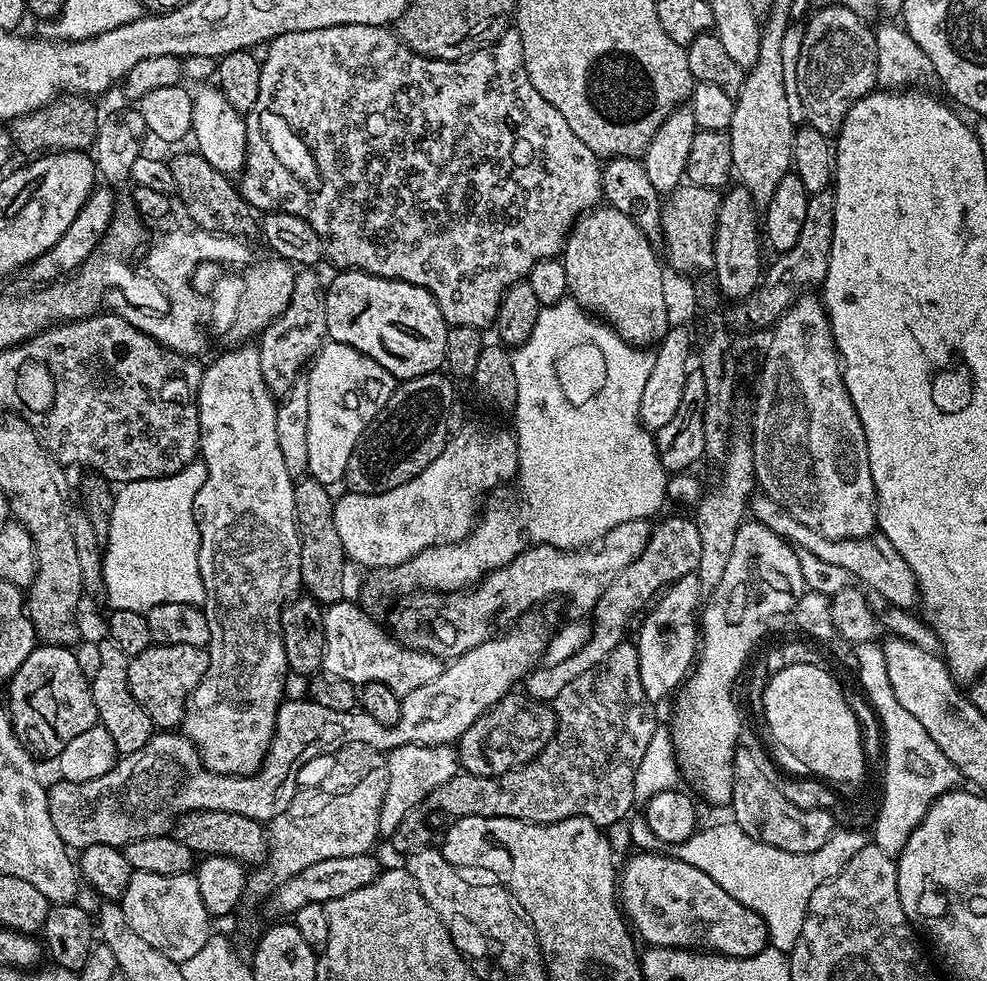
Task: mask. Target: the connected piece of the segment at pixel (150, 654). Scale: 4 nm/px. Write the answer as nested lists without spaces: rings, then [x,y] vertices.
[[[153,644],[142,654],[131,657],[128,662],[130,694],[150,714],[153,725],[160,730],[172,730],[184,719],[186,702],[190,694],[202,682],[208,665],[208,653],[198,646],[170,646]]]

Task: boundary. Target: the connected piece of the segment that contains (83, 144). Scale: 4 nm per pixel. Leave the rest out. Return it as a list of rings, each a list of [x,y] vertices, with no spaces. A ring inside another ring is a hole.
[[[64,94],[45,108],[39,108],[29,116],[21,116],[20,119],[11,121],[10,131],[15,151],[25,152],[25,157],[35,158],[41,154],[82,152],[91,149],[92,143],[96,140],[98,123],[96,108],[92,104],[95,103],[85,96]]]

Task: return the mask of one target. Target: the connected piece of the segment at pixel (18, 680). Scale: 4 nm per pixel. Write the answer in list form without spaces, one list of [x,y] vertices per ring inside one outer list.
[[[41,643],[30,658],[18,666],[6,688],[6,711],[12,718],[12,729],[33,757],[57,758],[78,734],[98,724],[90,677],[82,674],[82,666],[78,666],[78,658],[71,647]]]

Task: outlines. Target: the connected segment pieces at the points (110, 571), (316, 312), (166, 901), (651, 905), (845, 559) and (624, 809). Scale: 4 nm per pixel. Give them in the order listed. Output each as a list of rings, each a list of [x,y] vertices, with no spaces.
[[[197,458],[173,476],[119,485],[115,493],[114,510],[110,514],[108,544],[103,547],[104,579],[106,579],[104,591],[113,609],[130,610],[134,607],[134,601],[128,596],[134,595],[136,588],[148,588],[151,584],[156,587],[155,603],[165,604],[182,597],[186,604],[203,605],[204,587],[202,574],[198,570],[200,535],[194,510],[194,498],[198,490],[202,490],[202,482],[206,482],[206,466],[203,460]]]
[[[316,270],[297,271],[294,292],[290,294],[290,302],[286,302],[286,310],[282,310],[282,314],[278,314],[278,318],[274,318],[274,322],[270,322],[263,332],[259,333],[262,382],[266,382],[273,397],[279,398],[288,393],[290,386],[294,386],[294,382],[305,371],[306,365],[328,340],[325,291],[325,281],[320,281]]]
[[[133,872],[123,896],[118,901],[126,922],[166,958],[175,964],[185,964],[202,946],[206,946],[210,929],[210,917],[206,906],[202,906],[202,894],[192,872],[186,874],[146,874]]]
[[[637,851],[632,855],[627,857],[628,865],[625,868],[623,865],[618,876],[618,899],[635,935],[641,941],[644,939],[645,945],[654,948],[704,949],[721,956],[753,956],[769,947],[764,919],[754,910],[742,906],[738,898],[730,898],[730,894],[726,894],[726,890],[722,890],[722,886],[718,886],[710,874],[702,874],[698,866],[690,866],[690,862],[682,862],[677,856],[667,855],[663,851]]]
[[[763,494],[757,495],[751,501],[750,512],[751,515],[752,512],[756,515],[753,516],[755,523],[766,525],[770,530],[774,530],[774,534],[778,534],[797,549],[805,548],[810,550],[810,554],[823,558],[825,562],[834,562],[849,577],[857,576],[865,589],[873,588],[871,591],[885,602],[896,608],[912,610],[917,607],[918,589],[914,570],[910,570],[906,558],[902,558],[898,550],[894,550],[894,546],[885,536],[873,534],[863,536],[861,540],[831,540],[826,534],[818,534],[818,530],[810,530],[810,526],[802,526],[802,522],[798,522],[794,514],[780,508],[778,502]]]
[[[623,640],[599,663],[598,666],[591,668],[584,674],[578,675],[572,682],[561,690],[554,701],[554,709],[556,712],[557,729],[552,740],[545,746],[542,751],[528,764],[515,768],[508,773],[496,777],[475,777],[463,770],[456,773],[454,778],[450,778],[450,782],[442,782],[442,786],[438,786],[438,790],[434,790],[428,797],[418,806],[414,806],[414,810],[410,810],[412,816],[416,816],[416,820],[420,820],[420,824],[429,824],[428,816],[434,811],[444,811],[450,818],[459,818],[462,816],[481,816],[482,818],[514,818],[515,820],[525,820],[528,824],[553,824],[554,822],[565,821],[570,817],[586,817],[601,828],[620,821],[626,820],[633,811],[632,806],[636,804],[634,796],[634,777],[641,766],[642,758],[645,757],[646,747],[650,746],[650,740],[656,733],[658,721],[654,712],[655,705],[651,701],[642,687],[640,651],[639,647],[630,640]]]

